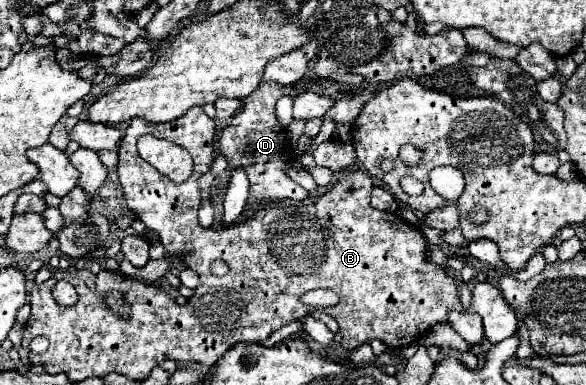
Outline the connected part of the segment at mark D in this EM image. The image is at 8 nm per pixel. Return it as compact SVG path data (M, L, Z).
M263 81L257 87L257 91L245 99L245 109L241 113L237 113L237 117L233 117L221 129L219 139L217 139L219 155L223 155L227 159L229 169L233 169L233 171L243 169L249 177L251 189L249 189L249 199L247 199L247 207L245 207L247 211L251 211L267 201L283 201L283 199L305 201L305 199L309 199L309 191L305 191L301 185L291 181L285 171L295 157L291 151L291 143L287 139L285 127L279 123L277 113L275 113L275 103L283 95L297 97L299 89L295 85L279 85L275 81Z

